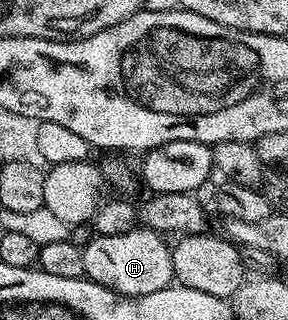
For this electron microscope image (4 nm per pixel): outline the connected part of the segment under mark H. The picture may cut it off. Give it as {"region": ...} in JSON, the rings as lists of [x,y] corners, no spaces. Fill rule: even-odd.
{"region":[[[135,228],[120,236],[98,234],[81,247],[84,275],[91,282],[118,294],[125,294],[127,298],[139,298],[152,292],[160,292],[174,282],[171,247],[168,242],[166,246],[166,242],[167,239],[163,235],[145,228]]]}

